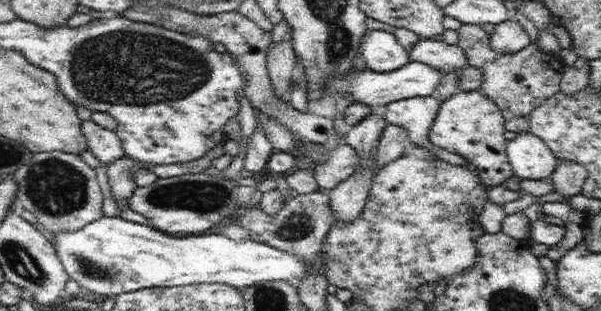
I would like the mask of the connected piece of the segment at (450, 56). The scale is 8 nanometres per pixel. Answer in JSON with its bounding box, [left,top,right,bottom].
[410,38,468,73]

